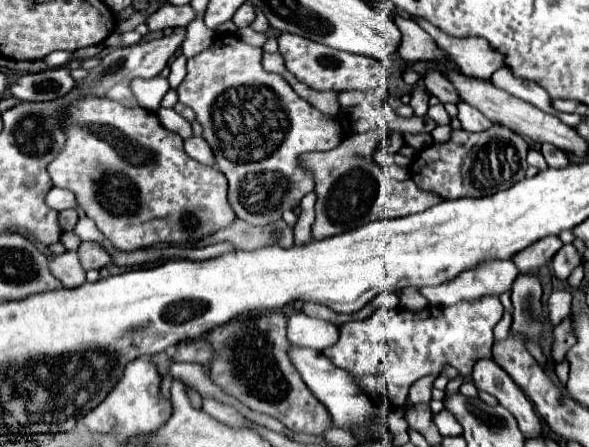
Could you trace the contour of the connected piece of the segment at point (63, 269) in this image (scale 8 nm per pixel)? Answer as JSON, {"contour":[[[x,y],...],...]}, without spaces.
{"contour":[[[67,251],[61,255],[55,255],[49,259],[51,273],[63,283],[63,287],[73,289],[85,283],[85,269],[79,263],[79,257],[75,251]]]}

